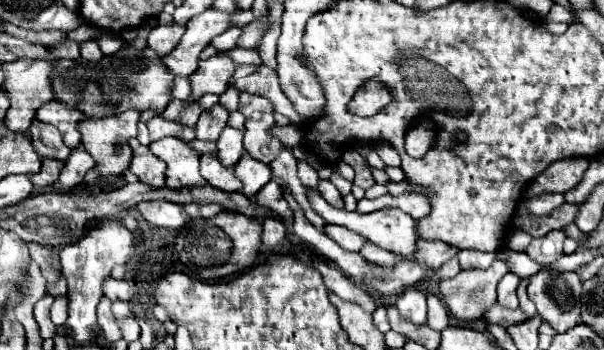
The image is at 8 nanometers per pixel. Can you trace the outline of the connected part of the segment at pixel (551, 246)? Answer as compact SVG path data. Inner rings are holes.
M550 231L548 235L534 239L530 243L530 249L526 249L528 257L534 259L538 265L552 265L562 257L562 243L566 235L562 231Z

